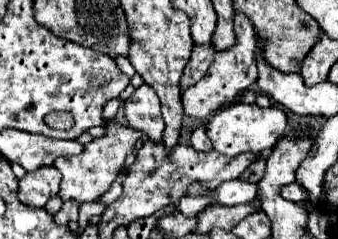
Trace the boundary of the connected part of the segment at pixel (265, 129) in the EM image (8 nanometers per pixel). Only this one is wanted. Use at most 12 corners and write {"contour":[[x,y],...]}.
{"contour":[[232,103],[206,131],[218,153],[268,153],[288,125],[278,107]]}

